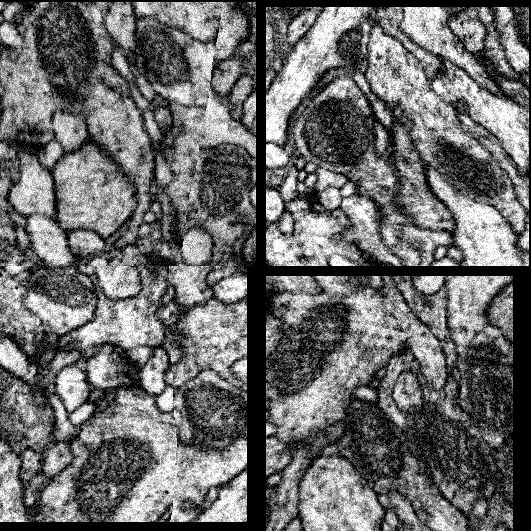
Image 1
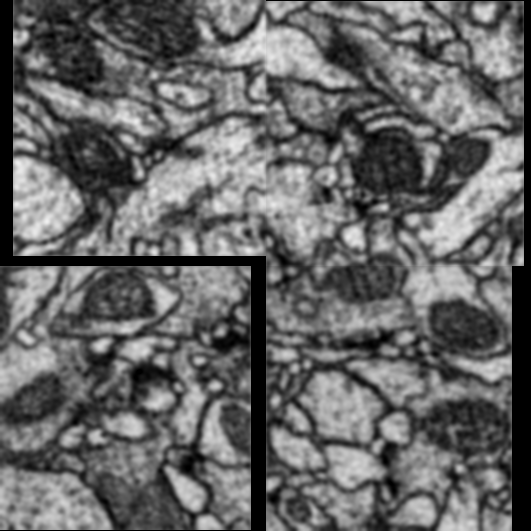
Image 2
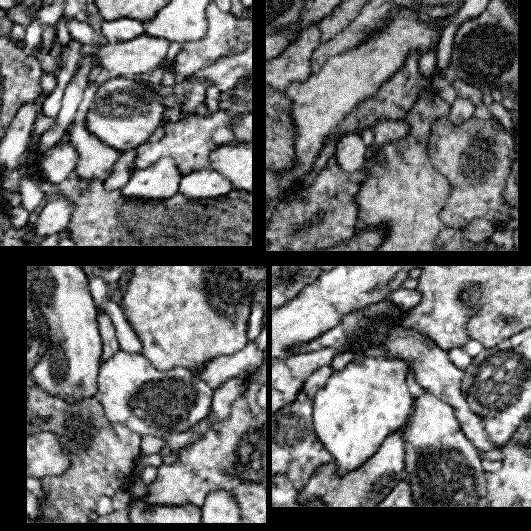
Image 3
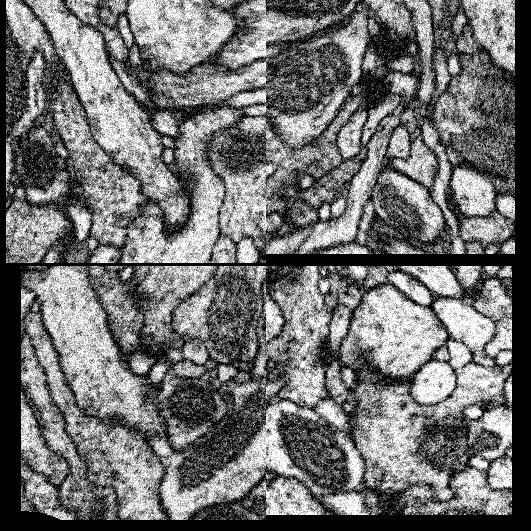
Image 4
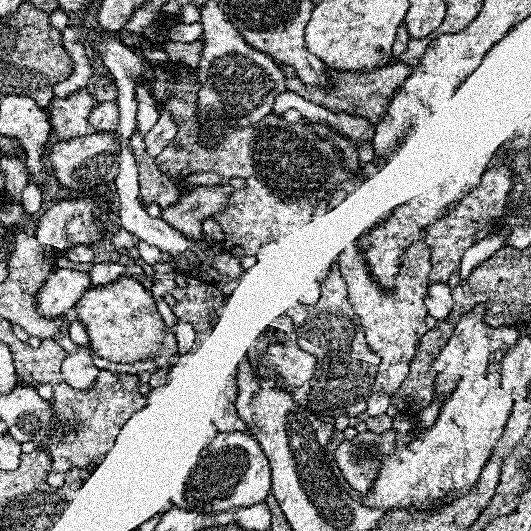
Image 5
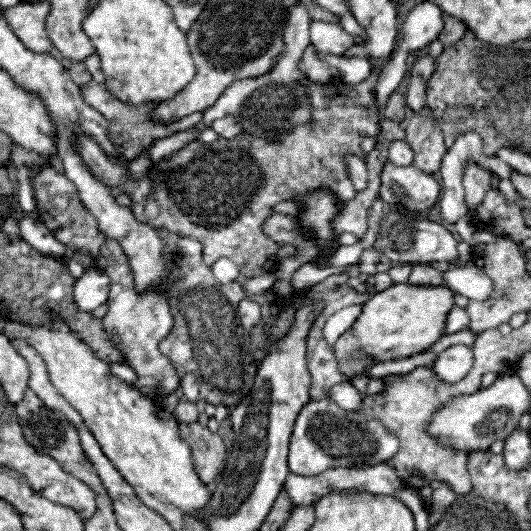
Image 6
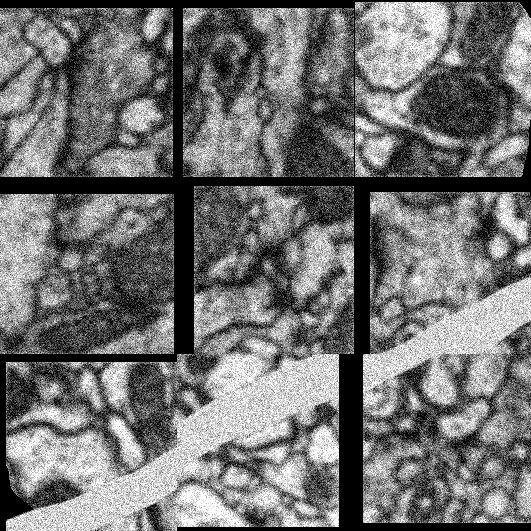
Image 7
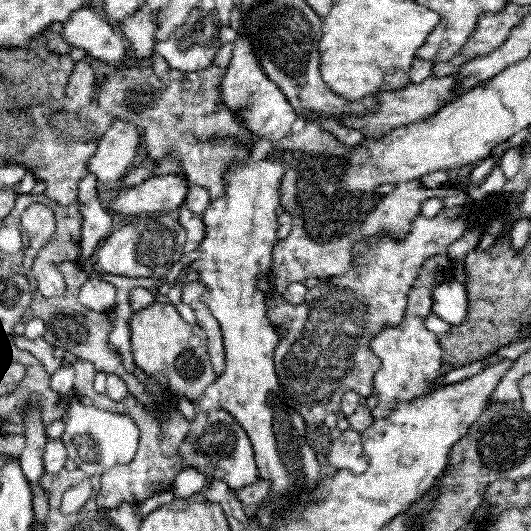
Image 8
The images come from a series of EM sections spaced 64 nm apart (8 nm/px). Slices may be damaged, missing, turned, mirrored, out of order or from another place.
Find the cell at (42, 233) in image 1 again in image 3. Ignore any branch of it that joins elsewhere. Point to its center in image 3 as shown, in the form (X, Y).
(145, 51)

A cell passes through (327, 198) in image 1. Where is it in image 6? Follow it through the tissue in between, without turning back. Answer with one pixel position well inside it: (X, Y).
(189, 387)

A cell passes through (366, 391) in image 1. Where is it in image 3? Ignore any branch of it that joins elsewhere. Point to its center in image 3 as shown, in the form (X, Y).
(405, 299)

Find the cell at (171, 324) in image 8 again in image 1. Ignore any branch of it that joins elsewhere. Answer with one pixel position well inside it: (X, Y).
(90, 194)

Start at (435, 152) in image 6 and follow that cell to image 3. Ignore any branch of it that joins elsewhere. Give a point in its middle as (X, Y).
(98, 160)

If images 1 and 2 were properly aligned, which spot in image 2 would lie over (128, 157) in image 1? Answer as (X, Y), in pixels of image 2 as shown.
(362, 377)

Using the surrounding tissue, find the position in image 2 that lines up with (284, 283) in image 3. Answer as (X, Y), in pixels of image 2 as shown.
(70, 56)

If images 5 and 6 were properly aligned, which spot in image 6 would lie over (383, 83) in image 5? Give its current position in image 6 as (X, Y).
(115, 109)

